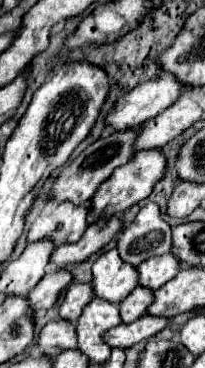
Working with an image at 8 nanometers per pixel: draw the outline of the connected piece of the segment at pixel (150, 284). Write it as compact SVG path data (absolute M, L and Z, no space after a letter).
M166 253L160 257L150 257L142 265L138 265L140 285L148 289L160 289L166 285L180 269L180 259L174 253Z

